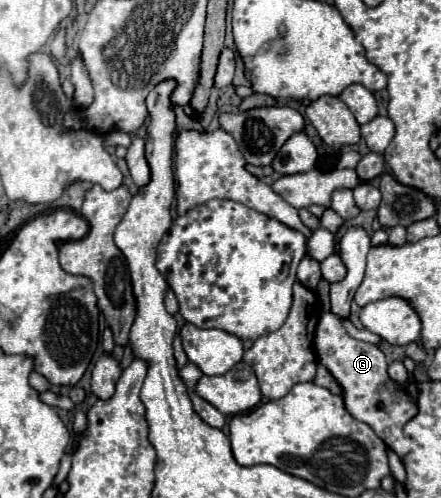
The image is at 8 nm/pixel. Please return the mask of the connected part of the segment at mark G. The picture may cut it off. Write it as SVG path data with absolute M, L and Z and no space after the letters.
M333 312L321 316L315 332L315 348L319 364L323 364L343 388L343 402L349 414L369 424L375 434L387 444L387 448L391 448L403 460L403 456L407 456L413 446L411 438L403 434L403 426L417 414L417 402L403 392L401 384L389 378L385 354L375 344L351 338L345 332L339 316Z

